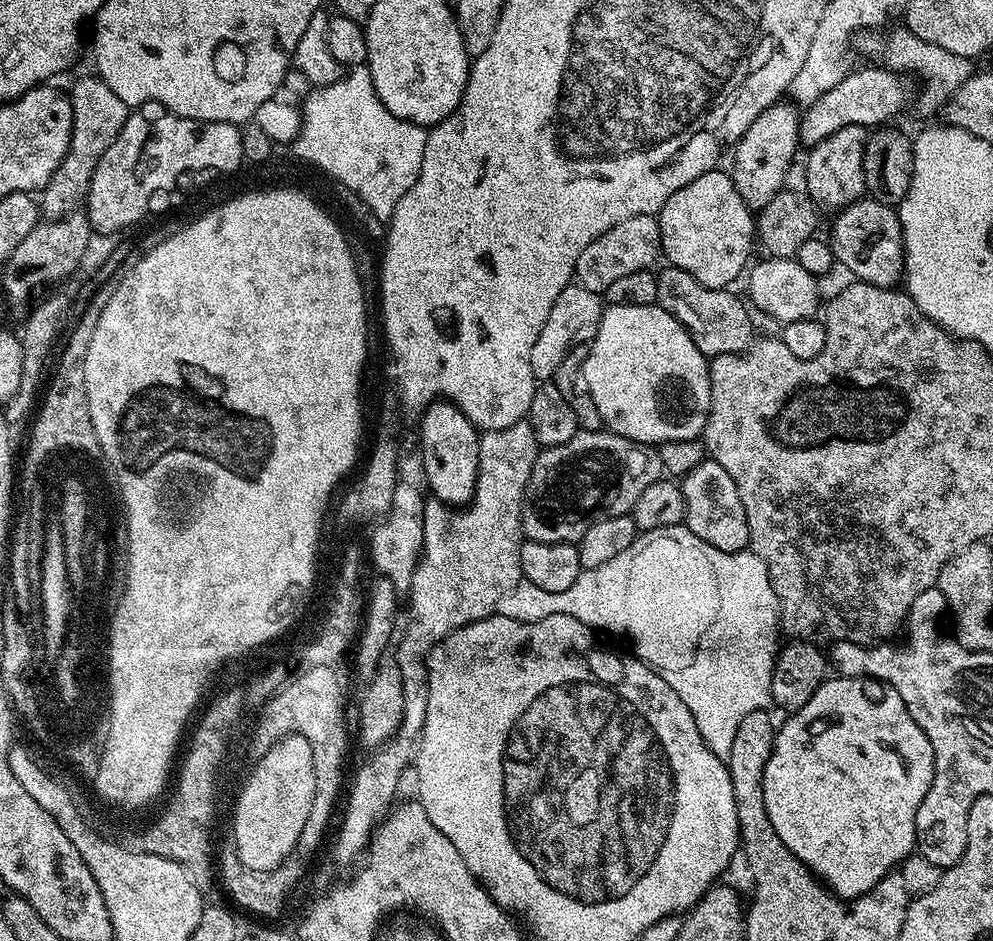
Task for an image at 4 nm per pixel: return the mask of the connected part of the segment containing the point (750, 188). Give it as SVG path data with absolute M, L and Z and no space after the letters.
M777 102L771 104L765 112L758 114L758 118L754 118L754 122L750 122L746 134L742 134L742 138L737 140L734 145L734 151L736 151L736 153L732 156L730 175L734 186L738 186L738 194L742 194L746 206L753 210L764 208L766 202L770 202L770 198L774 198L774 194L785 191L784 179L786 178L786 172L794 167L795 160L792 159L796 156L796 148L799 149L801 147L801 113L799 111L795 112L790 105L784 103L785 102Z

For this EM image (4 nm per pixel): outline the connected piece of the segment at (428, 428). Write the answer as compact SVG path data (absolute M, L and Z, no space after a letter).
M437 402L424 409L420 420L420 460L424 463L424 480L428 483L427 491L443 504L463 506L471 502L476 492L478 478L478 458L480 457L481 433L462 414L455 404Z

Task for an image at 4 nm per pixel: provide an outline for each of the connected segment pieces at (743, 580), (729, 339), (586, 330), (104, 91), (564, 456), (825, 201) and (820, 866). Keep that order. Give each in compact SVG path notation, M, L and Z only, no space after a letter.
M684 524L662 526L662 530L640 532L634 538L634 542L630 542L630 546L626 546L626 550L622 550L622 554L610 558L610 562L602 562L602 566L581 570L578 578L574 578L574 583L566 590L557 592L542 590L539 586L534 586L534 582L522 578L518 582L518 586L514 586L514 590L507 592L502 597L502 602L498 602L496 612L506 618L514 618L518 622L538 622L542 618L550 618L550 614L570 614L570 618L578 618L578 622L582 622L587 628L591 628L597 633L609 632L612 636L621 636L622 639L628 640L629 646L632 647L629 648L631 655L644 664L649 664L666 681L670 690L674 690L674 694L678 694L678 698L682 698L686 710L690 710L690 714L694 714L694 726L698 726L698 734L702 734L706 746L710 746L710 750L714 750L714 754L719 760L727 761L730 754L730 742L734 742L734 730L738 730L738 722L742 722L742 718L746 718L746 714L767 709L772 704L770 682L778 651L776 628L778 632L781 618L780 599L776 597L776 591L768 577L766 562L762 562L762 558L758 558L758 554L751 550L742 552L718 550L718 546L710 546L710 542L702 542L702 538L698 538L698 534L691 532Z
M664 266L656 276L657 296L655 303L674 317L694 338L694 346L709 358L730 356L744 352L753 343L752 320L748 317L749 305L735 296L735 291L702 286L686 270Z
M575 282L568 284L566 290L558 294L542 331L538 333L538 339L534 341L534 346L530 346L530 367L538 382L551 381L558 366L562 366L562 358L566 358L566 354L570 354L574 346L587 345L595 338L605 307L601 293L586 290L586 286Z
M91 75L78 77L68 92L68 101L72 107L70 146L66 150L66 158L62 158L58 170L54 170L54 174L50 174L50 182L46 182L46 186L38 193L40 215L44 220L66 218L72 212L77 211L82 202L87 201L90 178L94 178L94 170L98 166L102 154L106 154L106 150L110 150L110 142L114 142L114 138L118 138L118 134L130 114L126 102L122 102L122 98L118 98L118 94L114 94L114 90L110 90L110 86L106 86L106 82L101 80L99 75Z
M607 430L577 431L576 436L570 438L570 442L537 451L534 470L530 470L530 482L524 495L522 526L525 537L534 542L576 544L585 530L594 526L594 522L602 518L629 515L642 490L646 490L646 486L650 486L664 475L662 458L655 447L636 444L633 440L627 440L616 432Z
M842 126L842 130L830 134L830 138L826 138L807 153L808 161L803 165L806 170L807 194L816 203L817 209L839 210L856 200L865 199L866 174L862 158L869 135L869 129L862 126Z
M837 675L836 680L832 679L825 679L824 684L814 690L814 698L810 698L806 706L791 713L784 725L776 728L776 741L770 753L770 762L766 762L764 771L764 801L766 814L770 814L774 830L778 830L778 838L786 842L786 846L812 871L813 876L823 881L837 896L852 900L856 896L865 896L882 877L889 875L893 869L903 864L905 858L913 855L916 848L916 811L918 806L922 806L922 798L926 798L926 790L930 790L932 785L934 750L930 746L930 738L926 738L918 722L910 718L906 702L902 702L898 690L894 690L892 685L885 684L882 680L873 680L871 676Z

